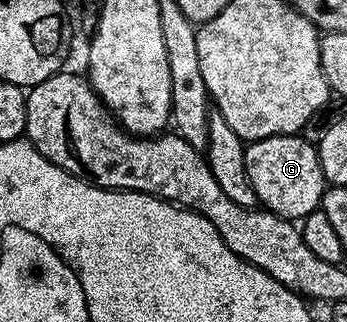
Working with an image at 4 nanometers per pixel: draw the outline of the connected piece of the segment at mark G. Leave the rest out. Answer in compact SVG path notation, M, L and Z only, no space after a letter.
M301 135L274 136L263 138L261 141L251 141L245 145L245 170L258 202L269 212L294 223L300 222L307 215L311 215L311 211L318 209L327 188L317 158L317 146L312 140L304 141L303 137Z

